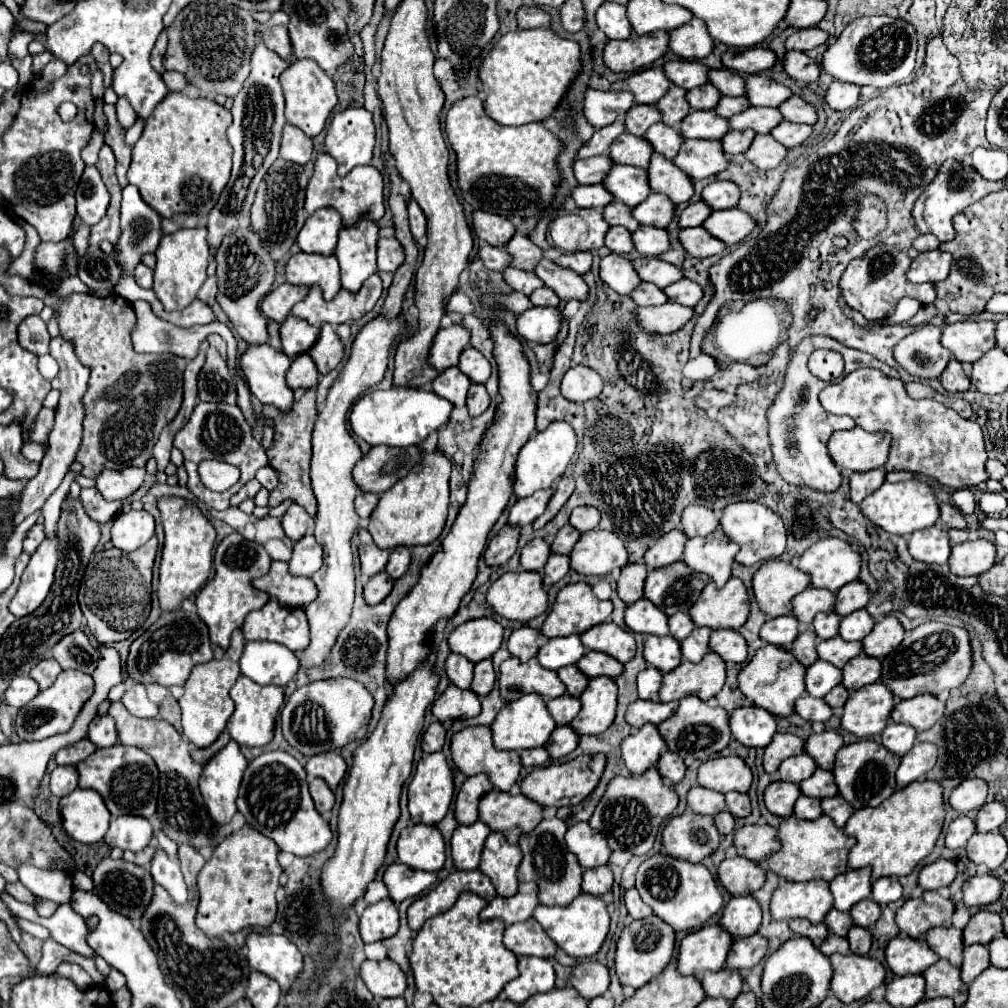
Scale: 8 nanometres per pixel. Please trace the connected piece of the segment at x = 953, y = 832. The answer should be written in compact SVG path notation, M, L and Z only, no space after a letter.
M958 816L950 822L946 832L946 848L964 848L970 836L976 832L976 824L970 816Z

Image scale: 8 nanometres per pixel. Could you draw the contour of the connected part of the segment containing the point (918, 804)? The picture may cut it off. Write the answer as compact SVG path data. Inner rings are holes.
M916 780L902 790L896 790L880 806L860 808L850 816L844 826L844 832L856 838L856 846L848 854L848 866L854 870L870 866L874 880L882 876L908 876L918 866L918 862L932 852L940 836L942 824L942 786L930 780Z

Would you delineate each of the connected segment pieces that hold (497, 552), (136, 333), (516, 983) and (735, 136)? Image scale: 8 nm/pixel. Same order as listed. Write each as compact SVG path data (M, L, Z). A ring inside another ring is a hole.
M504 526L498 536L494 536L484 552L484 560L488 566L502 566L504 562L508 562L512 558L512 554L516 552L516 544L518 544L518 536L520 530L516 530L514 526Z
M136 300L132 308L136 312L136 324L132 328L136 352L170 352L192 360L198 354L200 342L208 336L204 334L204 326L180 328L158 318L144 300Z
M520 956L518 958L518 970L520 976L514 978L506 988L506 996L522 1004L526 1002L532 994L538 992L548 992L554 988L554 968L546 958L534 958L534 956Z
M742 130L742 132L728 132L728 136L724 136L720 140L722 148L724 148L724 154L726 156L736 156L736 154L742 154L748 150L748 146L752 144L752 138L756 134L754 132L748 132L748 130Z

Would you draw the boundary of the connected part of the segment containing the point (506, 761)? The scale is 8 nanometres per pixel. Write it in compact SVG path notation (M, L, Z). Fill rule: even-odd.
M468 726L460 732L456 732L452 736L452 744L450 744L450 752L452 752L452 762L456 766L456 770L460 770L464 776L476 776L476 774L486 774L490 778L490 782L494 784L496 790L508 792L510 786L518 780L520 776L520 756L518 752L500 752L492 746L492 732L490 726Z

